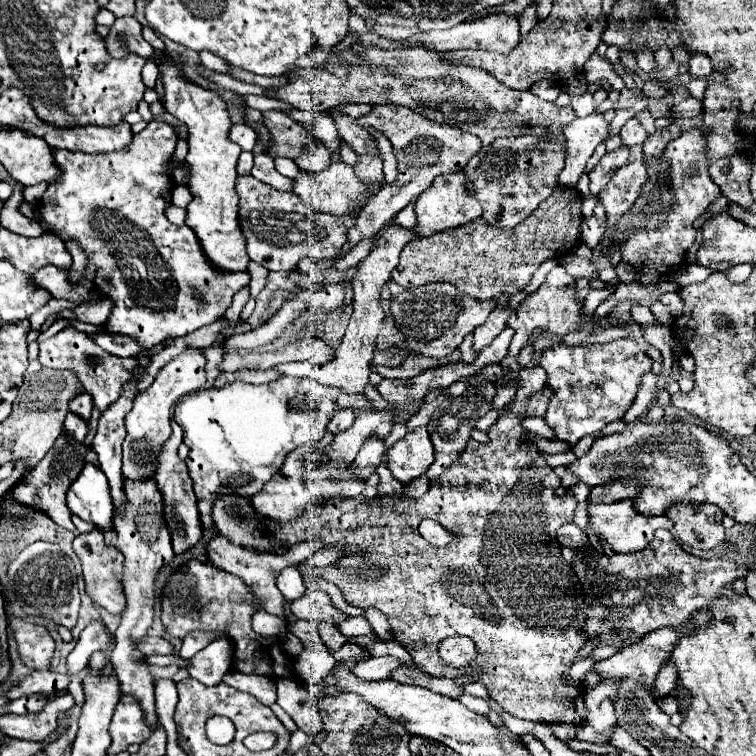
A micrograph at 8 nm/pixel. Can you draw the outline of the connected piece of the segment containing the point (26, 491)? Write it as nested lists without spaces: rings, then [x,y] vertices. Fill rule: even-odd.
[[[62,434],[56,440],[56,444],[52,446],[52,450],[48,450],[48,454],[44,456],[44,460],[40,460],[40,464],[36,464],[36,468],[22,478],[20,488],[16,484],[14,488],[8,490],[8,494],[2,500],[18,502],[22,506],[28,506],[28,508],[34,508],[38,512],[44,512],[58,526],[62,526],[62,528],[78,534],[78,530],[76,530],[76,526],[72,522],[72,512],[70,512],[70,508],[66,504],[66,492],[68,492],[70,484],[76,480],[76,476],[80,474],[80,468],[84,468],[86,452],[88,452],[88,448],[82,446],[82,442],[76,442],[68,434]]]

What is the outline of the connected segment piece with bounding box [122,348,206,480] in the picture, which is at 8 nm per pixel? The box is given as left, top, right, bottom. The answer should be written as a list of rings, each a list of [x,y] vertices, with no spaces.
[[[188,348],[182,354],[178,354],[172,362],[162,366],[160,372],[156,374],[154,382],[144,392],[138,392],[138,396],[134,398],[134,408],[128,412],[128,418],[124,418],[128,436],[124,440],[122,474],[126,478],[140,480],[140,478],[148,478],[148,476],[156,474],[156,456],[160,452],[160,446],[172,434],[172,430],[170,430],[172,410],[182,396],[192,394],[204,386],[204,382],[206,382],[204,364],[206,364],[204,352],[198,348]]]

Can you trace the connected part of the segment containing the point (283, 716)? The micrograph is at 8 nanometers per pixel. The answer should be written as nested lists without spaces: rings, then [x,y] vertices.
[[[274,703],[272,706],[270,706],[270,708],[280,719],[280,721],[284,724],[284,726],[290,732],[290,734],[293,734],[297,730],[297,726],[294,723],[294,721],[277,703]]]

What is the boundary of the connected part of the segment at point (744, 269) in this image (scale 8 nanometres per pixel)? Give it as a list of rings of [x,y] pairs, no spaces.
[[[740,264],[740,266],[734,266],[730,270],[726,270],[724,274],[728,274],[730,280],[734,282],[744,282],[748,278],[748,264]]]

